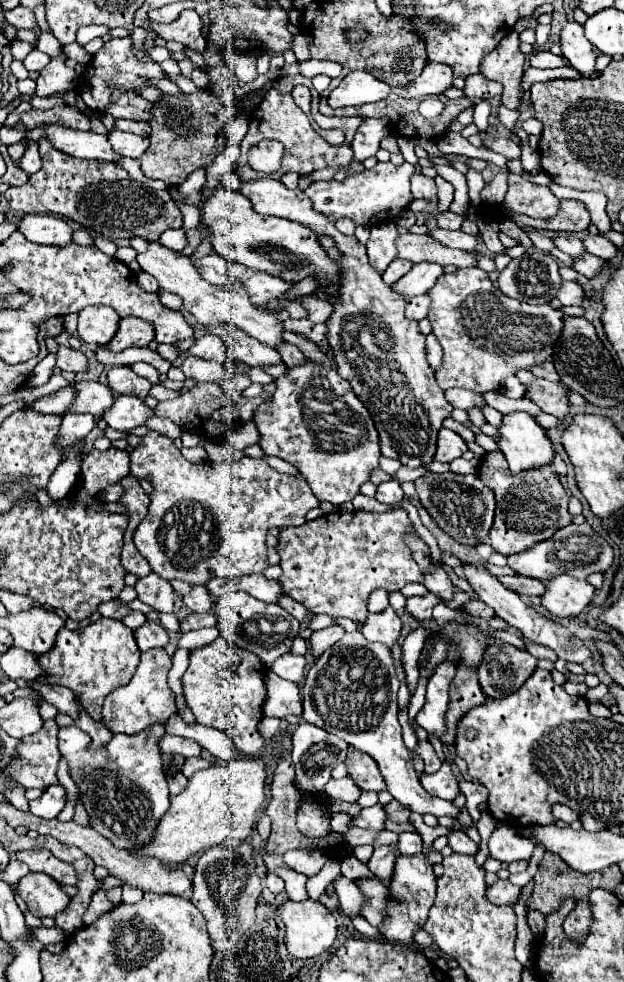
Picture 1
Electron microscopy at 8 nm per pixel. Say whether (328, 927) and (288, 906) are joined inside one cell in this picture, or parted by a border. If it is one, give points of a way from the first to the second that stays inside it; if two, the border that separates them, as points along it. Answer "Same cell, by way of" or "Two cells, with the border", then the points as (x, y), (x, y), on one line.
Same cell, by way of (307, 921)

